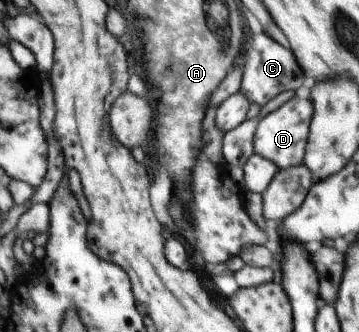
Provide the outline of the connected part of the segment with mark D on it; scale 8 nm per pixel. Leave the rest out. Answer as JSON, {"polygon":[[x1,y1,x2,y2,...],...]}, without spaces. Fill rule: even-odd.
{"polygon":[[293,96,272,113,268,113,256,124,253,154,272,161,276,165,276,169,279,170,298,165,303,161,312,113,313,106,309,99,299,99,296,96]]}

